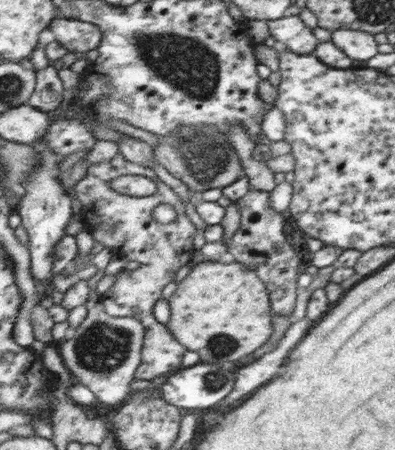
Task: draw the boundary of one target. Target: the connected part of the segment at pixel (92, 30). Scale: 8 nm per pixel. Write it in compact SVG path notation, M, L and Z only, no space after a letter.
M57 17L50 26L50 32L55 36L55 40L70 52L97 50L104 36L97 25L67 17Z

